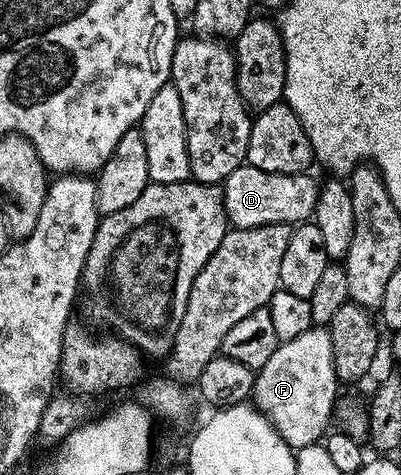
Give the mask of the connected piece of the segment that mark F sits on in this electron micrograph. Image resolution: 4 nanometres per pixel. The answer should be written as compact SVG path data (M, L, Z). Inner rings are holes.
M313 325L304 336L278 343L268 364L256 372L252 402L273 424L276 432L280 432L291 450L297 451L305 445L321 443L331 429L330 417L334 414L334 397L338 389L340 383L332 356L332 336L327 327Z

